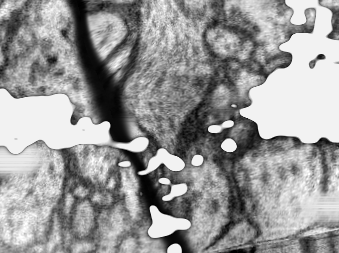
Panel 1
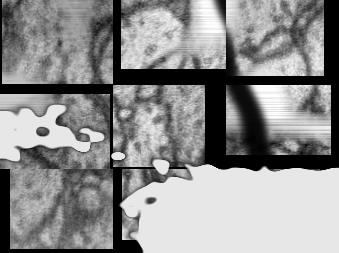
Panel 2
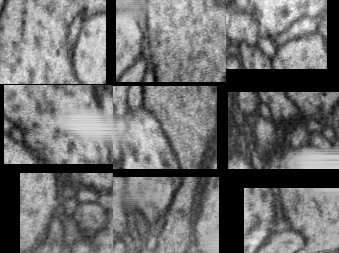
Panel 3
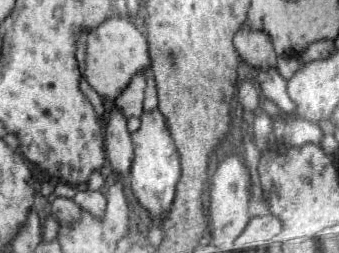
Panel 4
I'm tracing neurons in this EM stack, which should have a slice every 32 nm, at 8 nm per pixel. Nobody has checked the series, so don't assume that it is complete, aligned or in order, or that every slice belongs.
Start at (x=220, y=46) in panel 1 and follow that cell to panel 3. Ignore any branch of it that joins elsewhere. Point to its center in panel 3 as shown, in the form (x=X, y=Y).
(x=243, y=28)

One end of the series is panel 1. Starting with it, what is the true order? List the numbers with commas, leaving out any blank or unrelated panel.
1, 3, 2, 4

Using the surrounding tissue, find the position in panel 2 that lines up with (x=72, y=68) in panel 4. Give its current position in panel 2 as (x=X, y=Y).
(x=86, y=64)

